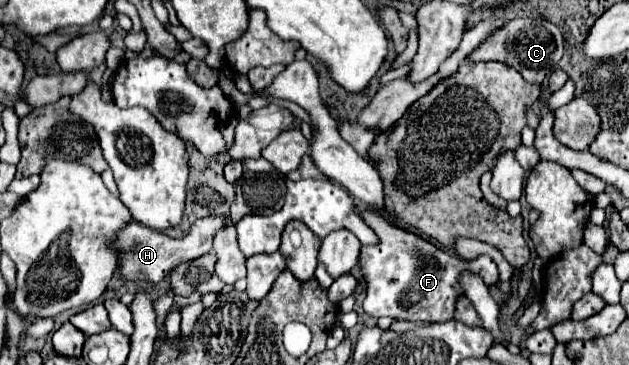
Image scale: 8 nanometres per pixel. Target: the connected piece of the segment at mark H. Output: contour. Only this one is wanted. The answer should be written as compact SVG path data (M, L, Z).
M204 217L198 219L190 233L184 239L172 239L164 233L146 229L138 223L128 223L124 225L114 239L114 249L120 255L120 277L126 281L144 281L144 283L158 283L162 281L176 265L192 261L196 257L202 257L210 253L212 249L212 239L218 229L224 227L224 217Z

